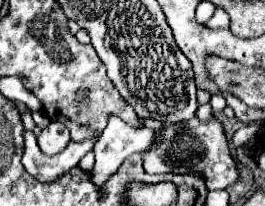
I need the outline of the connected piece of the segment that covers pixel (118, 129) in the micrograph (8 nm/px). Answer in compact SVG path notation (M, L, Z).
M111 115L93 148L95 164L91 172L92 182L103 187L129 155L143 153L143 149L153 145L153 141L155 131L145 127L131 127L123 119Z

